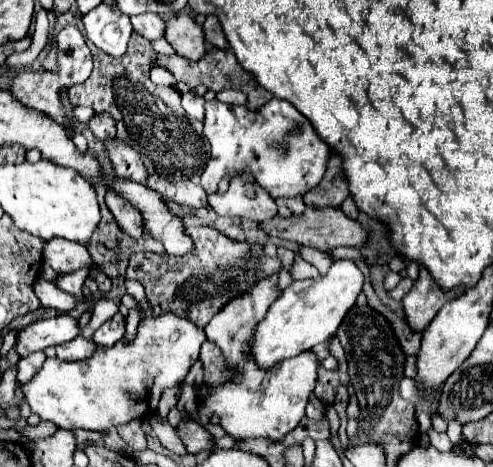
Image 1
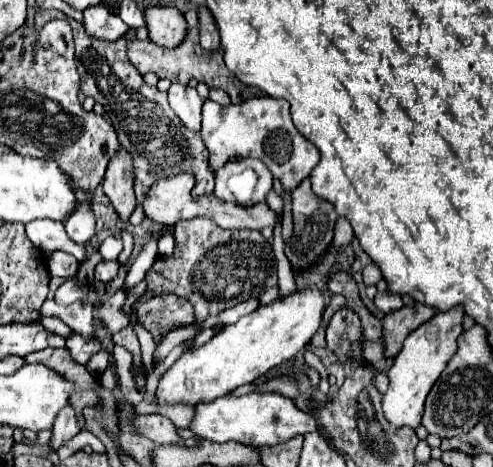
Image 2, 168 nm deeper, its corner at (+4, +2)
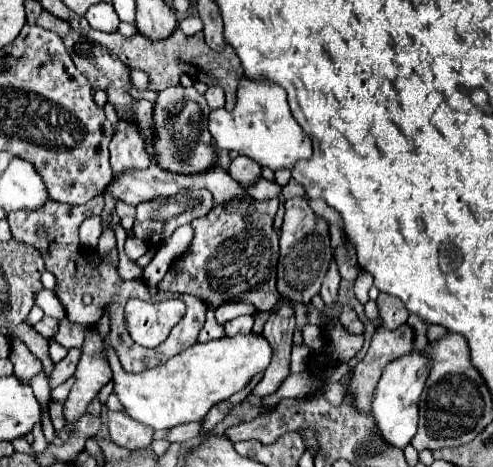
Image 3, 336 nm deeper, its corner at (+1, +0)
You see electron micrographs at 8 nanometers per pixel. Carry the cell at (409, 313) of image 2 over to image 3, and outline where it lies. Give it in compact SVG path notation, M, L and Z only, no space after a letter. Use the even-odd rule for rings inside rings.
M403 325L397 331L387 331L383 327L375 331L367 355L353 367L353 379L347 389L347 395L357 407L357 411L369 413L371 395L383 373L383 367L411 353L411 349L413 349L413 331L409 325Z

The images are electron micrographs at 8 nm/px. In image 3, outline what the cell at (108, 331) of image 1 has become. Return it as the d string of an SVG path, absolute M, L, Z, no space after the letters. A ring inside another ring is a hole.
M71 349L71 351L67 353L67 357L53 367L53 371L51 371L51 375L49 375L49 387L51 387L51 389L59 387L61 383L65 383L65 381L75 373L79 355L81 355L79 349Z

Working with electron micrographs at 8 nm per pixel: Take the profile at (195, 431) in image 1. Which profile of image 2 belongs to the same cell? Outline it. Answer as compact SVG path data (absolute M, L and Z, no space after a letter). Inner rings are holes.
M152 413L152 415L138 415L134 419L134 425L136 425L136 431L160 445L180 445L182 443L182 437L178 435L178 429L176 425L160 415L160 413Z

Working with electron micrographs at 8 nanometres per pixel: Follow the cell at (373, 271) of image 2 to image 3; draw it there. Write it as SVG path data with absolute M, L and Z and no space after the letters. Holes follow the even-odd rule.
M365 271L359 273L359 277L355 279L355 297L361 305L365 305L369 301L369 289L373 285L373 277L367 275Z

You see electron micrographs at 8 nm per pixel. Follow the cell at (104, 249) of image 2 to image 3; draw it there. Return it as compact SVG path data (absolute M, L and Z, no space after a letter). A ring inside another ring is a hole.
M129 237L127 243L125 243L125 253L127 253L127 257L129 257L131 261L137 261L139 257L143 257L143 255L147 253L147 249L149 249L149 245L143 243L143 241L137 239L137 237Z

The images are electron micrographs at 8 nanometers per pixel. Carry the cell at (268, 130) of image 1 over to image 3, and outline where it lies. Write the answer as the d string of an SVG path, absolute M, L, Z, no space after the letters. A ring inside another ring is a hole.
M241 77L237 87L237 105L233 111L227 109L215 109L209 115L209 131L215 139L215 145L219 149L237 151L239 155L247 155L255 159L259 165L265 165L269 169L291 169L295 161L309 159L311 139L307 133L299 127L299 123L293 119L287 103L287 95L283 87L277 83L271 83L269 79L249 79Z

